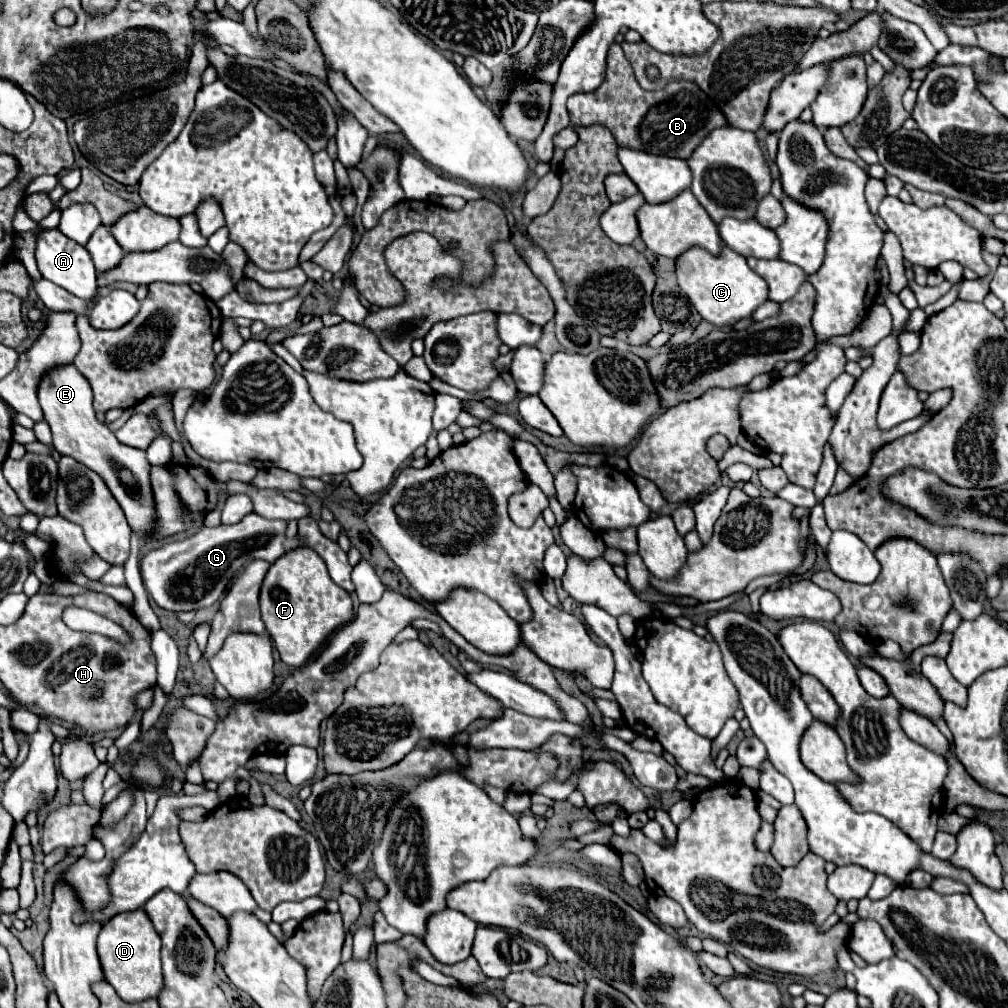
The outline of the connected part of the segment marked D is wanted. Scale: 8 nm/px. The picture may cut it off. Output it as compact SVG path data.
M144 910L120 912L112 916L98 936L98 956L104 978L114 986L118 996L126 1002L142 1002L158 998L164 988L164 974L160 964L160 936Z

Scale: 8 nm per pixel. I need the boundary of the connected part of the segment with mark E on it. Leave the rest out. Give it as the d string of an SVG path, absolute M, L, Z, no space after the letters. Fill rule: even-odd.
M70 364L56 368L44 376L38 392L40 406L44 410L44 420L52 430L52 444L62 456L72 456L76 462L84 464L92 472L96 472L120 508L126 514L126 520L138 540L148 544L154 536L156 528L156 502L150 486L150 462L146 458L146 450L138 450L132 446L124 446L116 440L116 436L106 428L106 424L96 420L92 408L92 390L86 378Z

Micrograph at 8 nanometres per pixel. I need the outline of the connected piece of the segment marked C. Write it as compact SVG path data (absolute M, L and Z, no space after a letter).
M694 248L690 252L684 252L676 260L676 276L678 284L688 296L688 300L694 304L698 314L714 324L714 326L730 326L742 318L750 318L758 306L762 306L768 300L768 286L766 282L750 270L746 264L746 258L736 254L730 248L722 250L722 256L710 256L710 252L702 248Z

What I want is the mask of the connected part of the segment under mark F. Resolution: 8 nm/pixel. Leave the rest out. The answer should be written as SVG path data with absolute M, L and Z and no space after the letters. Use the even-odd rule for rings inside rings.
M306 546L286 552L270 566L260 590L260 610L282 662L292 668L306 666L322 642L354 618L350 594L332 582L324 560Z

